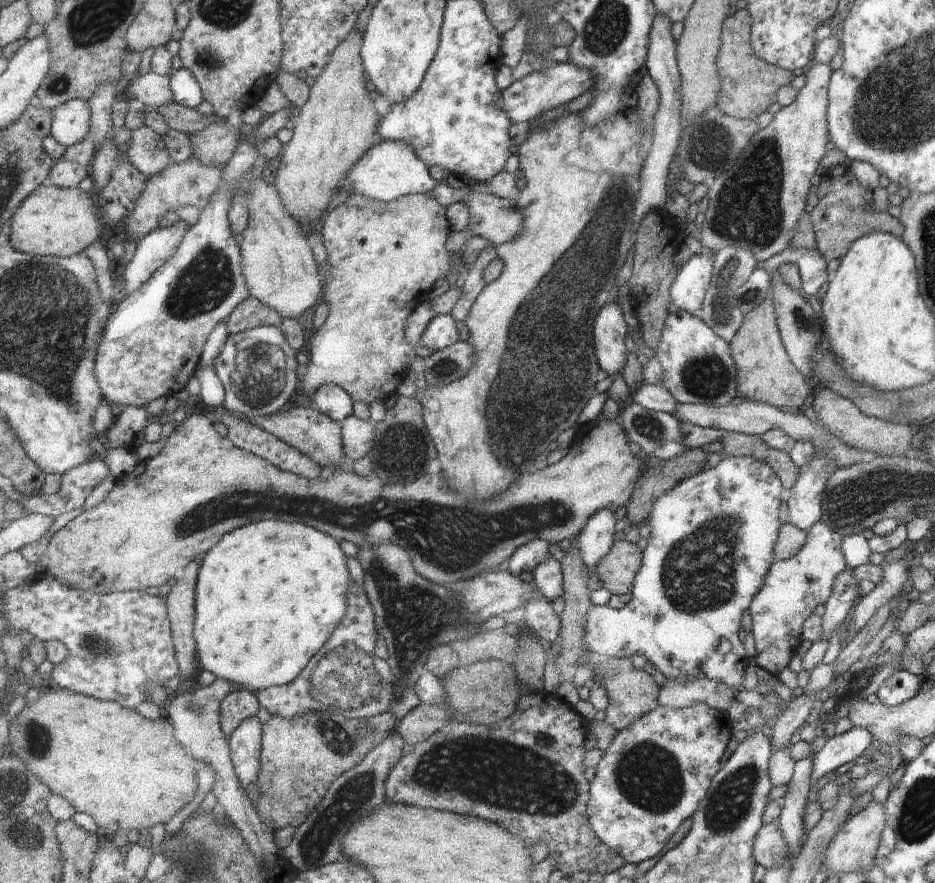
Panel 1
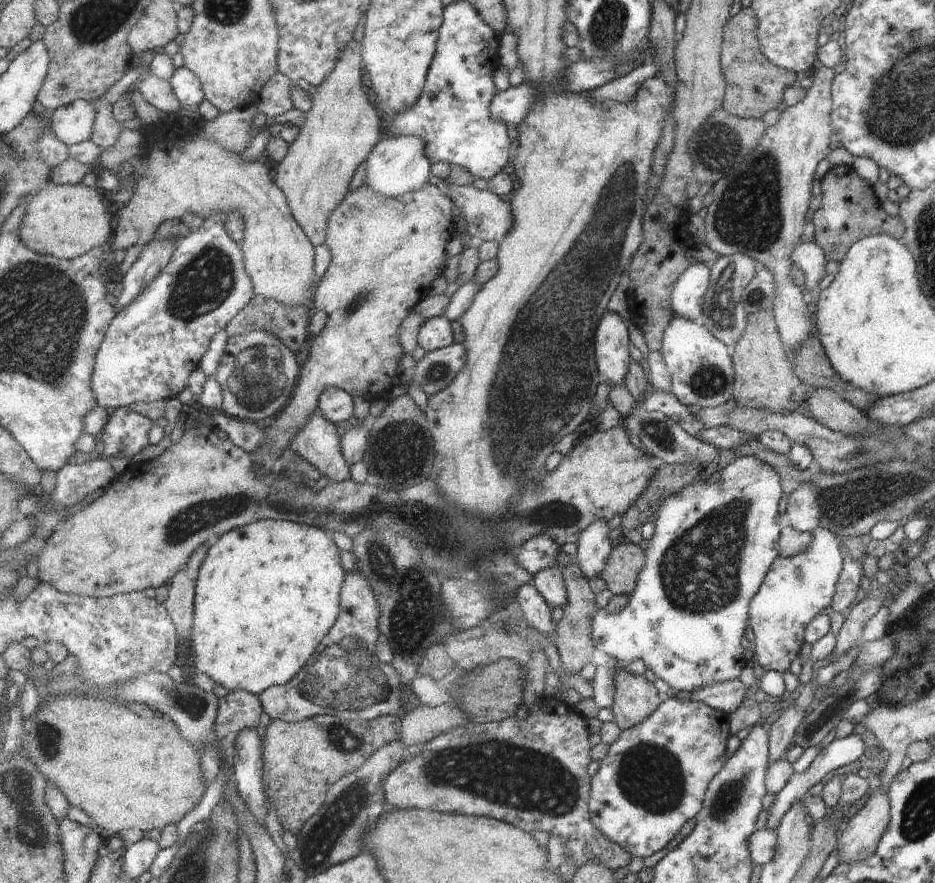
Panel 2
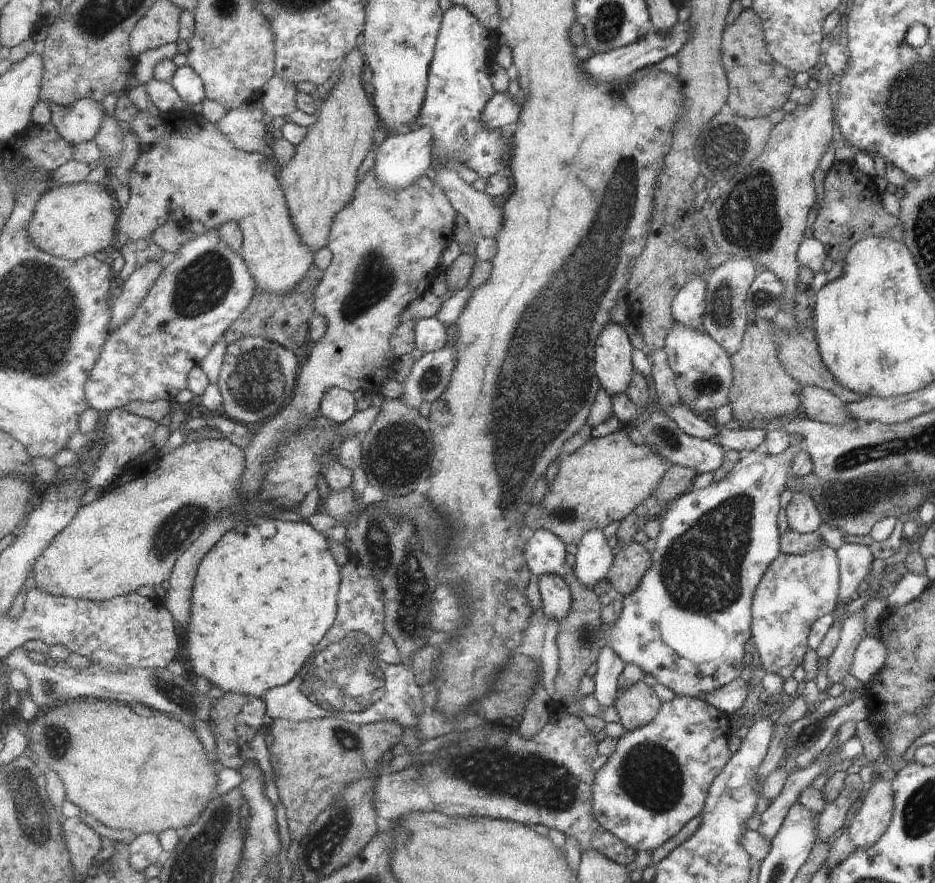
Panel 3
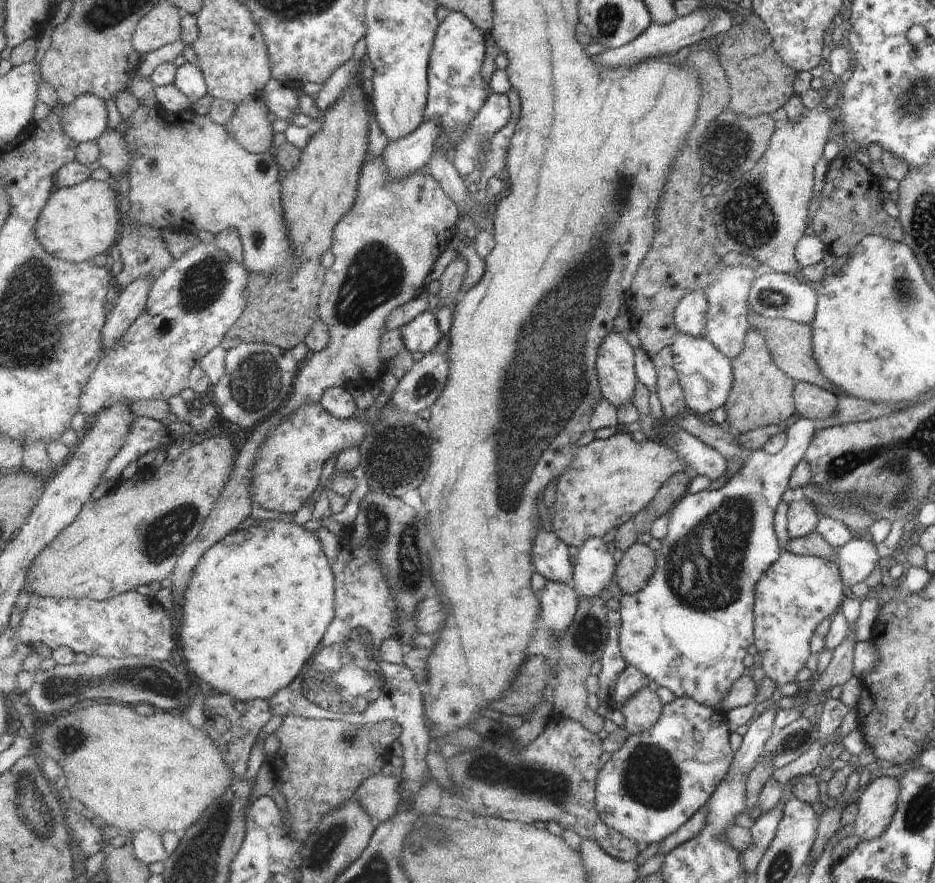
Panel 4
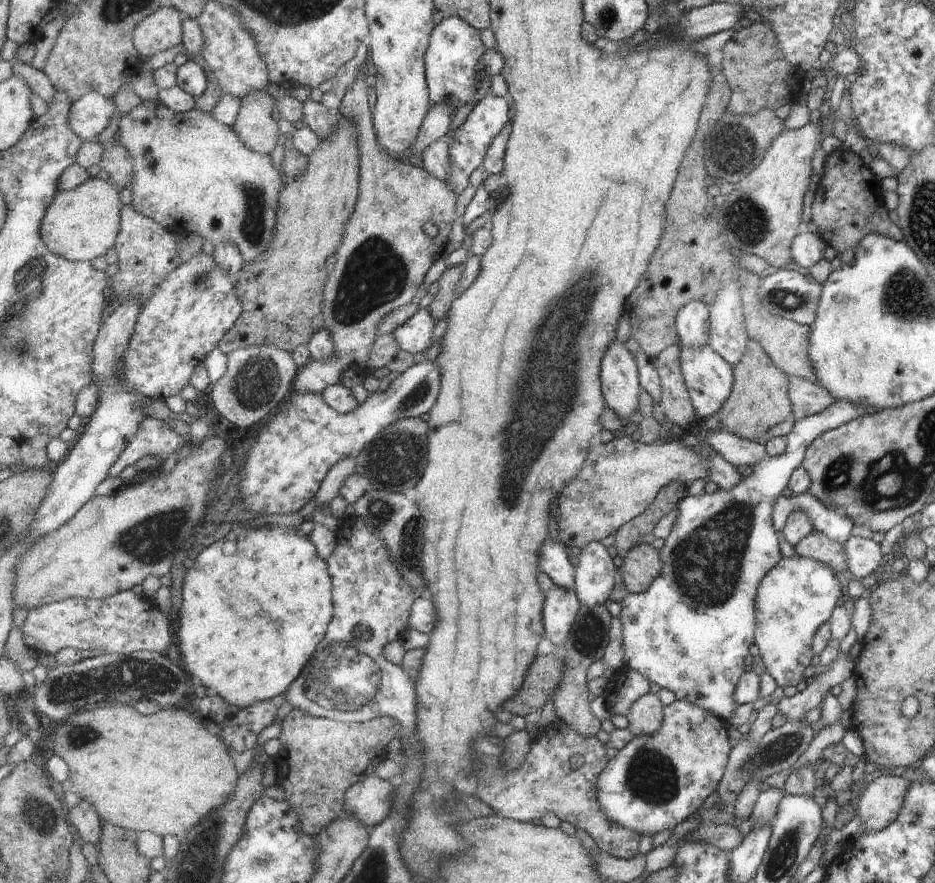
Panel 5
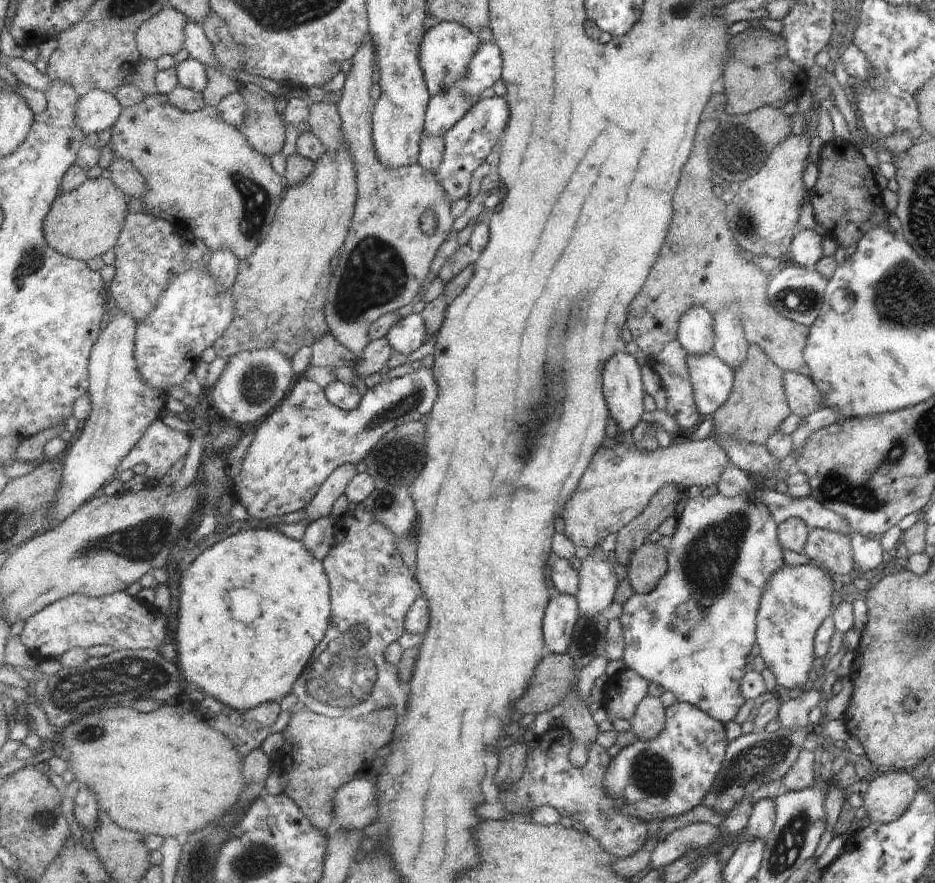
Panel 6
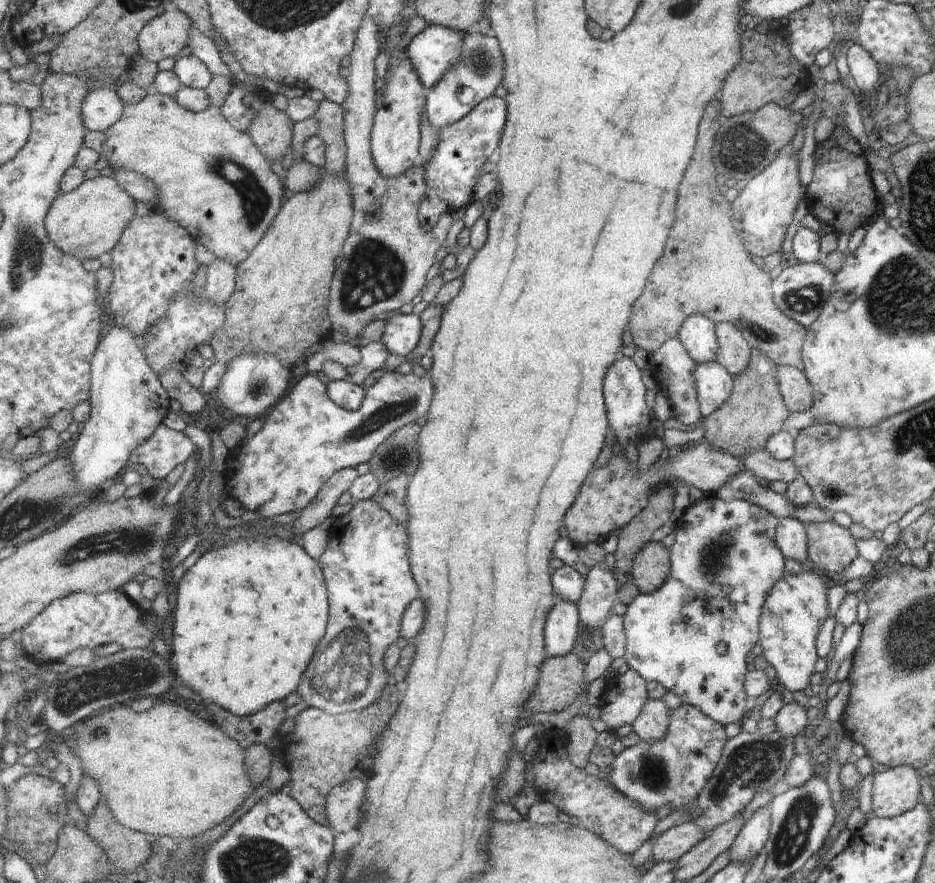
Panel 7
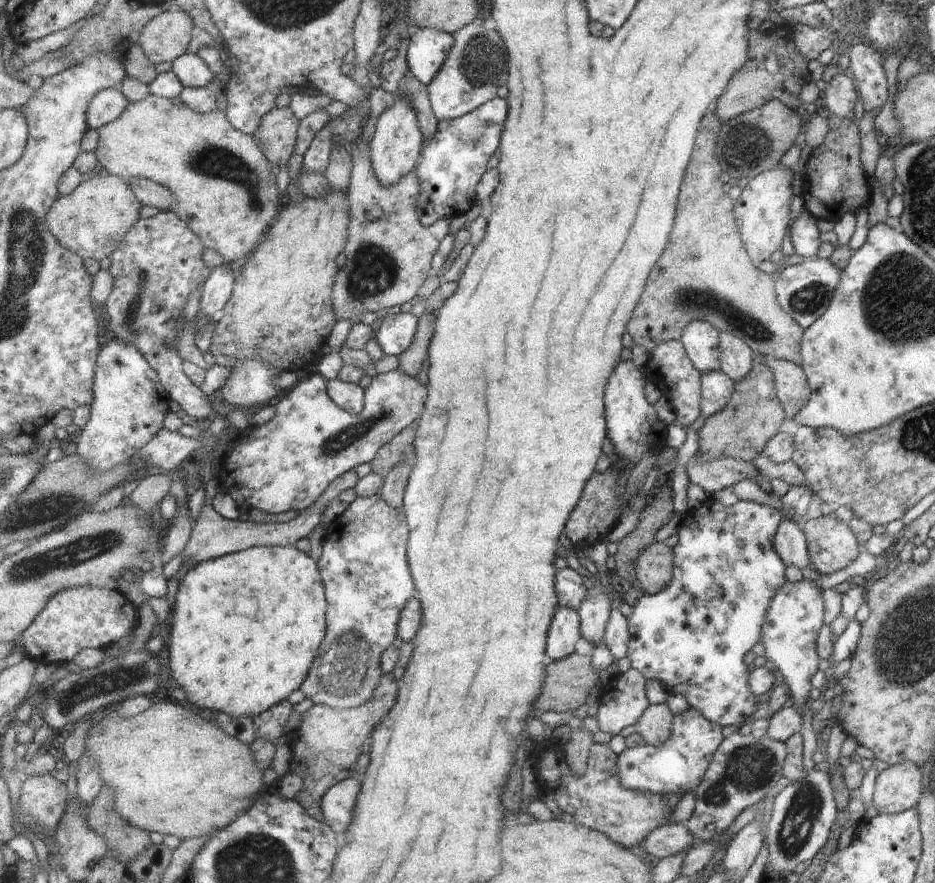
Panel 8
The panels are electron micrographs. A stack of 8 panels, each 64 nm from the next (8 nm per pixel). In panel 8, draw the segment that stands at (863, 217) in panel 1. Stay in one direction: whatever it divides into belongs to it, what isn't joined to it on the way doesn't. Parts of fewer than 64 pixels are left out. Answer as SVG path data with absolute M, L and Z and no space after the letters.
M829 114L826 120L828 132L821 144L811 149L803 176L799 196L803 200L804 210L813 215L818 222L832 226L845 213L855 214L869 204L870 188L867 175L861 166L860 136L857 124L849 118L837 118Z

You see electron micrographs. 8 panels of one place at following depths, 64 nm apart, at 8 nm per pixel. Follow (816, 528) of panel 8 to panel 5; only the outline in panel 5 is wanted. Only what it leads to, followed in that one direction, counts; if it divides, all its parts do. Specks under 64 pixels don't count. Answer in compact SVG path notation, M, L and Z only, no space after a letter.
M812 530L805 538L801 538L795 546L791 546L797 556L817 560L832 570L842 579L845 578L845 552L843 545L831 542L827 536Z

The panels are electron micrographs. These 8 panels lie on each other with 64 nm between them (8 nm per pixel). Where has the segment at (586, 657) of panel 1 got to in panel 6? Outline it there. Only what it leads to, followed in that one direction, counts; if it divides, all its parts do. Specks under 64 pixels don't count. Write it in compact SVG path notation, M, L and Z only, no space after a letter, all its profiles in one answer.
M645 696L631 718L631 731L640 740L655 740L666 726L666 708L657 696Z

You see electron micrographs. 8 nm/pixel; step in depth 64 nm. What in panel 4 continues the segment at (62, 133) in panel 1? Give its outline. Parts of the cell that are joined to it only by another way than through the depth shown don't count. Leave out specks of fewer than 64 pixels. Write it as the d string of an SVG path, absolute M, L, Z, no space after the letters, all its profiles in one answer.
M41 79L40 97L43 103L48 105L51 110L59 110L61 112L61 126L63 126L65 132L73 138L78 144L89 141L97 141L107 129L107 116L109 116L109 110L107 110L107 104L101 98L95 95L84 95L80 99L75 100L73 104L63 105L58 102L57 95L53 88L49 84L45 84Z

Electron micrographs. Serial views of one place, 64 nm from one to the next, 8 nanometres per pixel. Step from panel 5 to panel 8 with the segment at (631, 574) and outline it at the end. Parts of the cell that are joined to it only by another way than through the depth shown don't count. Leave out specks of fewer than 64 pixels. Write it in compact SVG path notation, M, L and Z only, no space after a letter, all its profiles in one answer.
M655 542L637 560L637 586L646 595L658 594L673 580L673 568L673 549L662 542Z

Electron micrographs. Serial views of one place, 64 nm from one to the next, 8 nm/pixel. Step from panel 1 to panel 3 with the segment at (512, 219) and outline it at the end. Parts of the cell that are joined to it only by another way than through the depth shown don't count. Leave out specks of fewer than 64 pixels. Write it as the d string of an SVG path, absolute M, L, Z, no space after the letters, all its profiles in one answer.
M443 163L440 165L442 167L432 176L444 189L457 213L467 220L474 240L496 239L503 228L503 202L485 192L477 192L473 186L463 182L455 170Z

